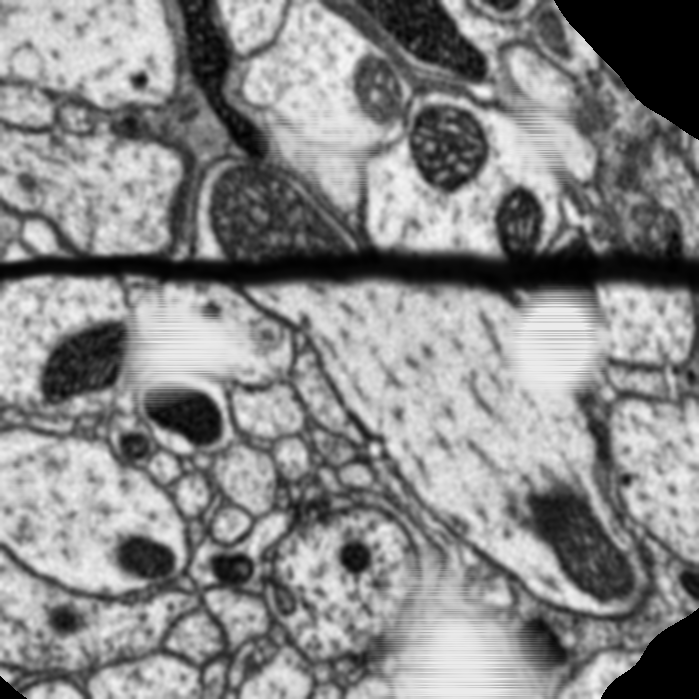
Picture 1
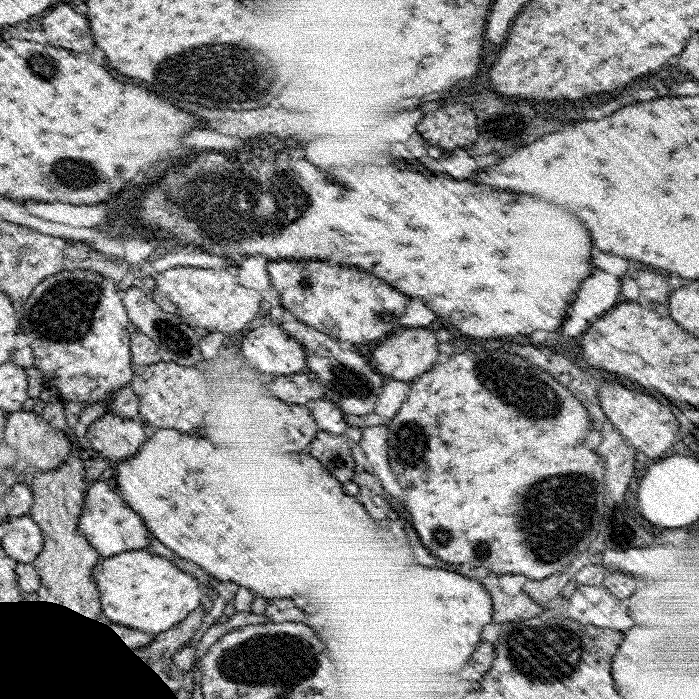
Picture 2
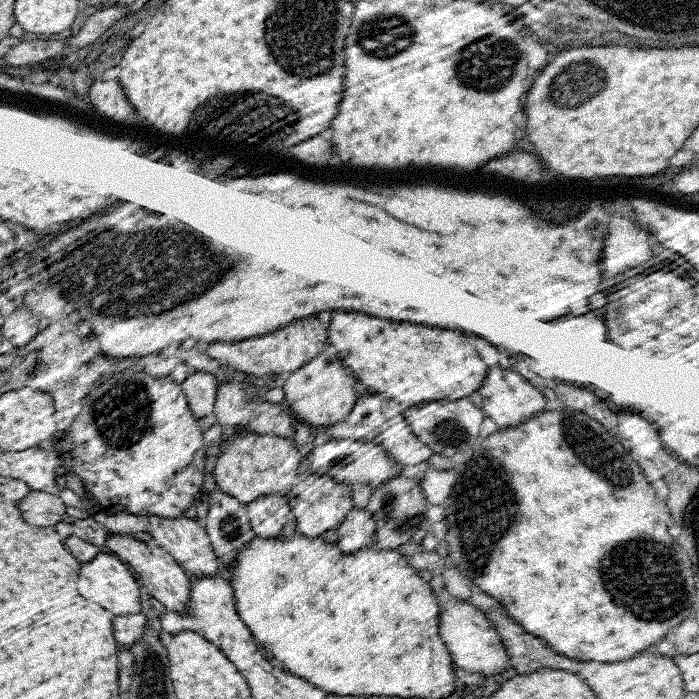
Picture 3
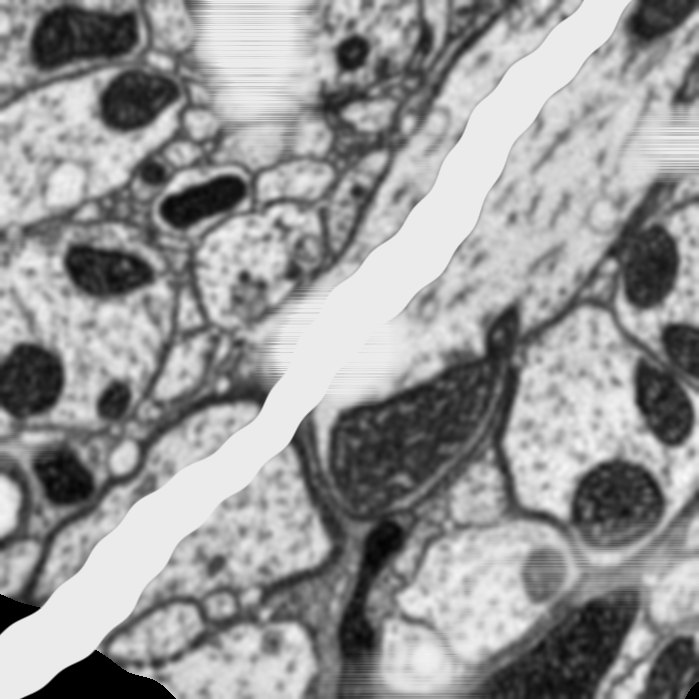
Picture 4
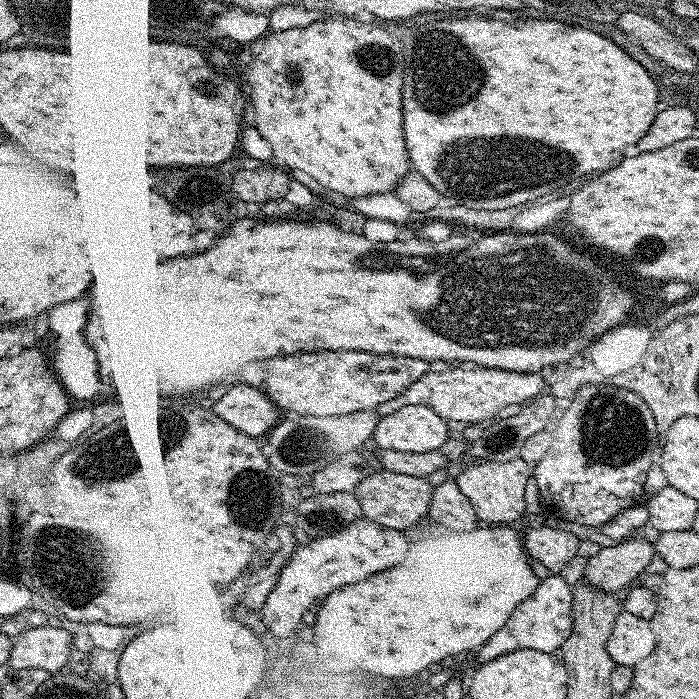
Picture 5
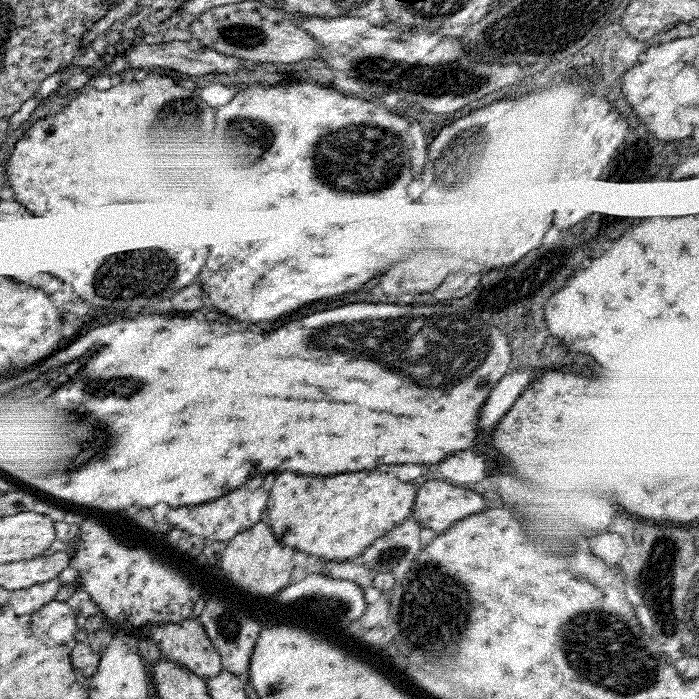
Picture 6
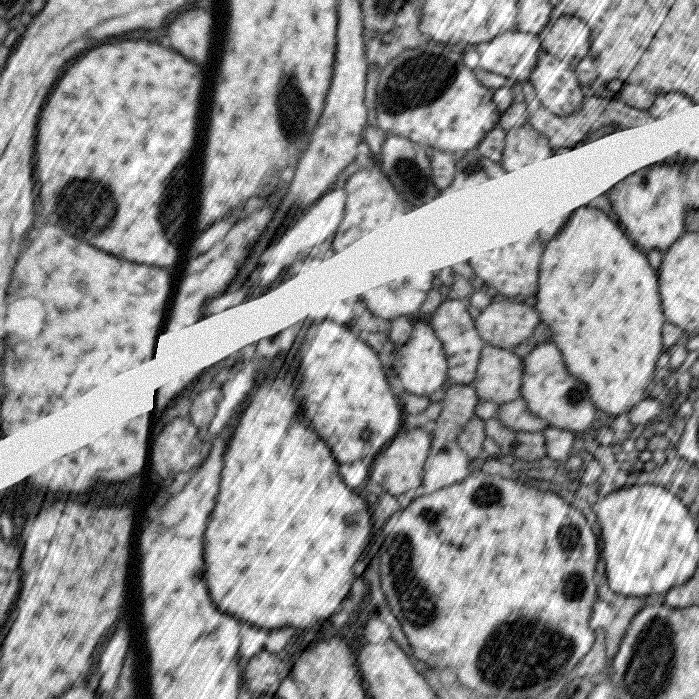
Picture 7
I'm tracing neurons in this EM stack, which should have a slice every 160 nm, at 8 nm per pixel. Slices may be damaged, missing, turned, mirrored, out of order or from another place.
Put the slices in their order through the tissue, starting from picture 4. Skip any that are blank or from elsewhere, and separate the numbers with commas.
4, 1, 6, 3, 5, 2, 7

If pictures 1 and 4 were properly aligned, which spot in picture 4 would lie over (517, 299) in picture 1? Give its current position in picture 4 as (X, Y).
(602, 271)

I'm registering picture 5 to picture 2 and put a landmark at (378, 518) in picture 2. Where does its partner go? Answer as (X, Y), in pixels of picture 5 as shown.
(293, 568)

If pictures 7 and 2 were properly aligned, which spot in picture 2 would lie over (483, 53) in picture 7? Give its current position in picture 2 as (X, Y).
(13, 352)

